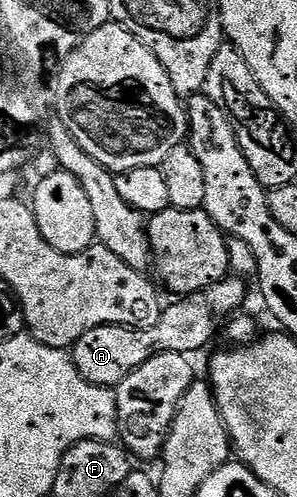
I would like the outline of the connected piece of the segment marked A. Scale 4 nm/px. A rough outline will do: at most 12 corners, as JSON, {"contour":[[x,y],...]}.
{"contour":[[228,277],[164,306],[152,327],[101,325],[69,351],[115,389],[154,355],[209,346],[242,308]]}

